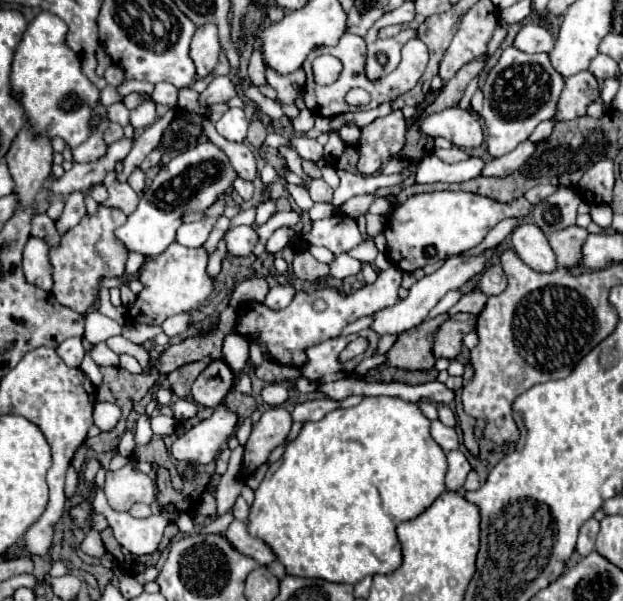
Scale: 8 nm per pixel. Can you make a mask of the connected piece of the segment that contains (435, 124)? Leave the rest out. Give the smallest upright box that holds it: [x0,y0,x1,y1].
[421,105,483,149]

